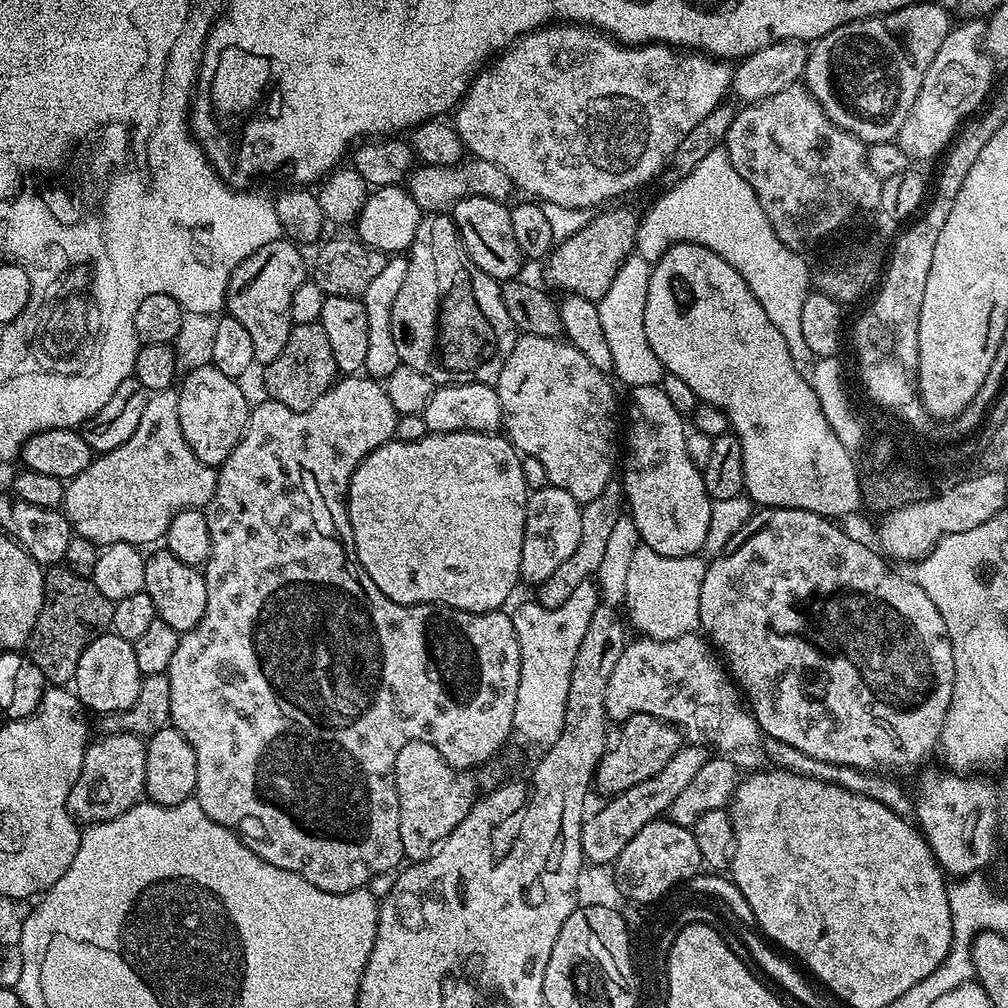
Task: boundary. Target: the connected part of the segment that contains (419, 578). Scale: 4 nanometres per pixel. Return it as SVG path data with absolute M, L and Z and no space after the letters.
M433 432L418 442L402 442L391 439L368 455L354 470L348 487L348 517L354 534L354 546L358 562L370 574L374 586L399 604L444 604L463 612L494 612L505 607L508 595L520 580L522 562L522 538L526 522L526 502L529 488L522 478L522 456L504 434L491 432Z

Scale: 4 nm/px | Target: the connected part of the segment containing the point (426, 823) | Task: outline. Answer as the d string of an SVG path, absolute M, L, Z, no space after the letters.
M406 742L394 758L394 778L398 790L398 834L409 861L430 858L440 841L446 839L466 818L478 799L471 771L451 768L430 742Z

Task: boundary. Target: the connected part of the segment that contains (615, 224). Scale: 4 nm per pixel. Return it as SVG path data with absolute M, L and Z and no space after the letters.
M616 206L600 210L605 212L597 211L582 230L561 241L548 253L543 267L545 266L544 276L548 279L549 289L557 288L560 294L580 295L595 302L599 302L606 294L606 290L610 290L610 282L614 282L625 260L633 255L636 231L641 219L628 208L612 207Z

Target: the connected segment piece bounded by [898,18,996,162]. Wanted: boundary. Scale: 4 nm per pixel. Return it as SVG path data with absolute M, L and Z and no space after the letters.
M976 18L964 23L968 24L957 23L949 28L946 38L942 38L942 46L938 46L938 54L934 54L922 78L922 90L918 90L918 98L900 131L898 143L909 161L939 157L965 121L985 107L993 91L996 68L992 65L995 64L993 57L982 47L984 24Z

